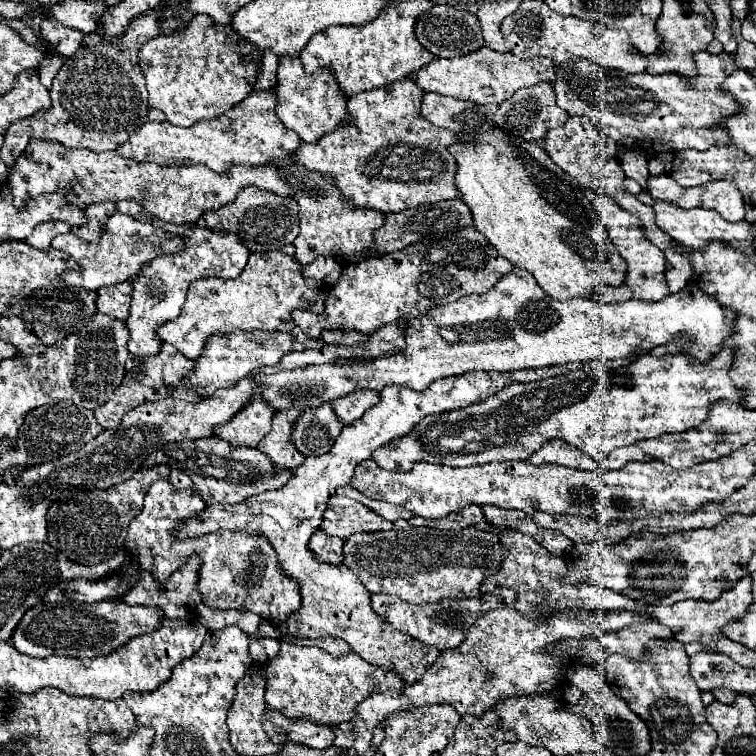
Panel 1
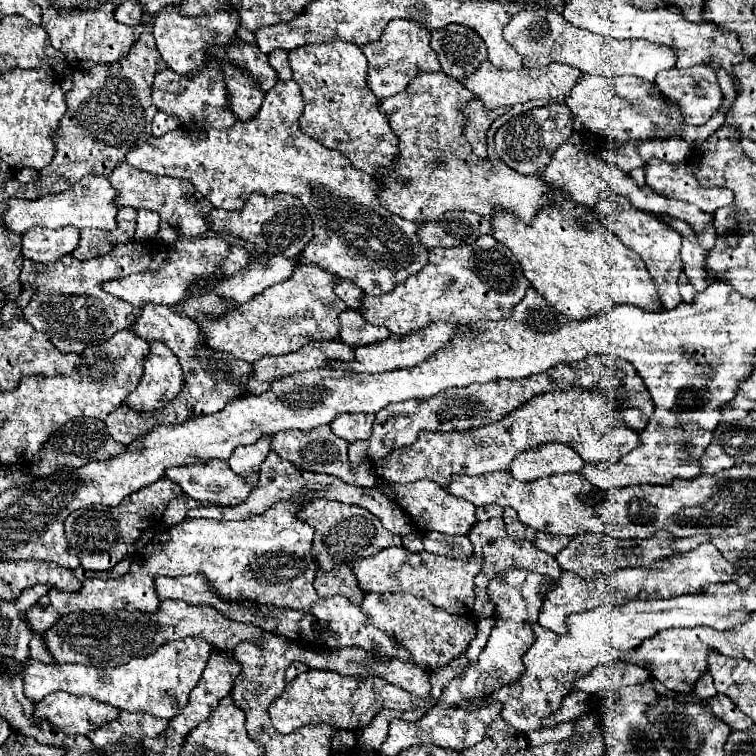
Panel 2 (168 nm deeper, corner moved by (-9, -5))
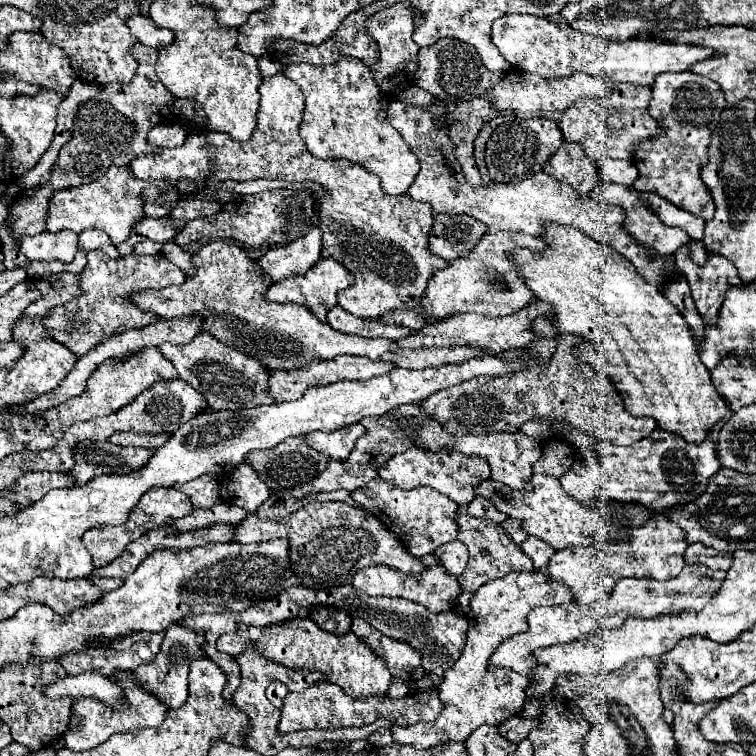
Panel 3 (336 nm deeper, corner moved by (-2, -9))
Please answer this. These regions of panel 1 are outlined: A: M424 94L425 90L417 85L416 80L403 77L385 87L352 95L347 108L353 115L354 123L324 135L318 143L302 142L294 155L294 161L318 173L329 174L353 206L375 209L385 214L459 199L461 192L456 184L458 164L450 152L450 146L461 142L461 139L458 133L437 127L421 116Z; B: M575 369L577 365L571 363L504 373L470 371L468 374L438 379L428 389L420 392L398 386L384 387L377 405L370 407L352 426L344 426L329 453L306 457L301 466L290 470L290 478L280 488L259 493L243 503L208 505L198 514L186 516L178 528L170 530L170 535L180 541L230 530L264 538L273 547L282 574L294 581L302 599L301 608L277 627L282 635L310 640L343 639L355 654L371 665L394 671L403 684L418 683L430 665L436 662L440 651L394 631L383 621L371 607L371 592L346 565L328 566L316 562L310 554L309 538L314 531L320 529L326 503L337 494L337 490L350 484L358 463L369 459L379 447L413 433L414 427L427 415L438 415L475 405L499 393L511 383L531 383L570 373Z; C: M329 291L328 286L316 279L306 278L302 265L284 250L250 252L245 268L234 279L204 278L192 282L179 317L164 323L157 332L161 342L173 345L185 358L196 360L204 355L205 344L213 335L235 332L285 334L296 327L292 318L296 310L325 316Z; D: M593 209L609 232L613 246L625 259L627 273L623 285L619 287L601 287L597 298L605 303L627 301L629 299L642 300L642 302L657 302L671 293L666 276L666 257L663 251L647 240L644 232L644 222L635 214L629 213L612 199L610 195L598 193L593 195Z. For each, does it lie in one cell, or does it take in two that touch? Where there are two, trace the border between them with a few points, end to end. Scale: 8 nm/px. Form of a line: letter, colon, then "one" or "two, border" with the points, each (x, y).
A: one
B: one
C: one
D: one

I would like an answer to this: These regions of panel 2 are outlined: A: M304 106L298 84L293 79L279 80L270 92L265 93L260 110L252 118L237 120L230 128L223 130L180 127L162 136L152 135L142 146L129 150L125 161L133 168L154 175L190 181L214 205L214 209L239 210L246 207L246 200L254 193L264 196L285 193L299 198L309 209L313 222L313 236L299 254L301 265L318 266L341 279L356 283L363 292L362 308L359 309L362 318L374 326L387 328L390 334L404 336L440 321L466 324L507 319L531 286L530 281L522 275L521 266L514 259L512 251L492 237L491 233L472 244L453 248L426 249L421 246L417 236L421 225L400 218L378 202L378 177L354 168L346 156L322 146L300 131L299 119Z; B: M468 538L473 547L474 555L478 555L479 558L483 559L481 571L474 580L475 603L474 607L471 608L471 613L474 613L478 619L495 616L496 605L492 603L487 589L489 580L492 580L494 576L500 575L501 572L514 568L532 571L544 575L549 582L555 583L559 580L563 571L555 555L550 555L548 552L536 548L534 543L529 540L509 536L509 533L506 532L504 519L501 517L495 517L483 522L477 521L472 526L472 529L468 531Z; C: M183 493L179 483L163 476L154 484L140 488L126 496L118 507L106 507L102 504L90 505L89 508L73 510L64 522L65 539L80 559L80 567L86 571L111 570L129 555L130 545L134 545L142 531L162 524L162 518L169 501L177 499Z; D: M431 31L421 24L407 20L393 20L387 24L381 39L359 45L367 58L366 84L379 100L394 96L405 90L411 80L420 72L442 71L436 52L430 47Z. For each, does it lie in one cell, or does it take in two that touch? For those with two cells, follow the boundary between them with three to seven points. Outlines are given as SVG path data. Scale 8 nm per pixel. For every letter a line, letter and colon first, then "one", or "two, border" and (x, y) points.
A: two, border (428, 249), (427, 261), (412, 275), (380, 294), (363, 293)
B: one
C: one
D: one

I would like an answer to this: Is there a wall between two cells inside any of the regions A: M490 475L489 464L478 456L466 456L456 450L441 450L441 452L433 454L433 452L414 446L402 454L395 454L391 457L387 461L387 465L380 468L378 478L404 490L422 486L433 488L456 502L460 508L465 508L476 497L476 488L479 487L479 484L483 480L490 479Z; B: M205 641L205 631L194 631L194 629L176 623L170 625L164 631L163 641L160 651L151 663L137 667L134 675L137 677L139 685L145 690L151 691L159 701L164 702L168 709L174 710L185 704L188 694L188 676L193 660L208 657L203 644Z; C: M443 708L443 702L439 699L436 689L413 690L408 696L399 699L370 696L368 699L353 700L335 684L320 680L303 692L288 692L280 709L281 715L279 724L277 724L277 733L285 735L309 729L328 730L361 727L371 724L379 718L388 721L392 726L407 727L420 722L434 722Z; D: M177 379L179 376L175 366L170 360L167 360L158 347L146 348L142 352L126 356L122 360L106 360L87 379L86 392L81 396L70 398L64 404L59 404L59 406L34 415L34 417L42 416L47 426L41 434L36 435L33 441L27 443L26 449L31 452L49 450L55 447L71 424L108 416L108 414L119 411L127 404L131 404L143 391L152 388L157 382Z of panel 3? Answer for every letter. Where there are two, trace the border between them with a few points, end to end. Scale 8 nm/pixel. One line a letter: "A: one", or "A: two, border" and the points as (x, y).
A: one
B: one
C: one
D: one

